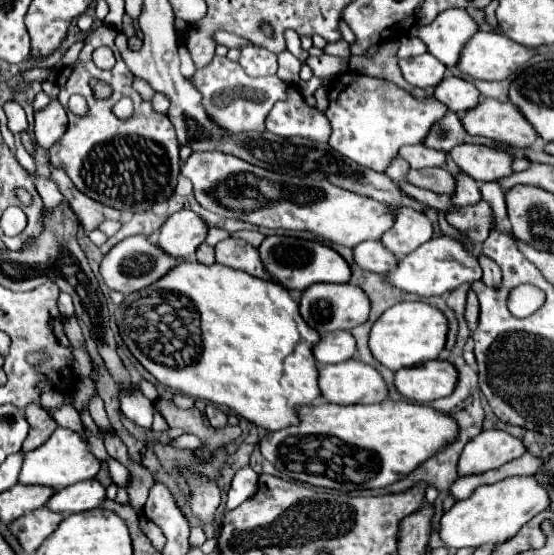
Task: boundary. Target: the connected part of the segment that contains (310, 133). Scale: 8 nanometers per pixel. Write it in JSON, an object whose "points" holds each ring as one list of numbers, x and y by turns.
{"points":[[291,88,291,98,273,106,267,116,267,130,283,138,301,136,315,142,327,142,331,134,327,116,311,108,295,88]]}

